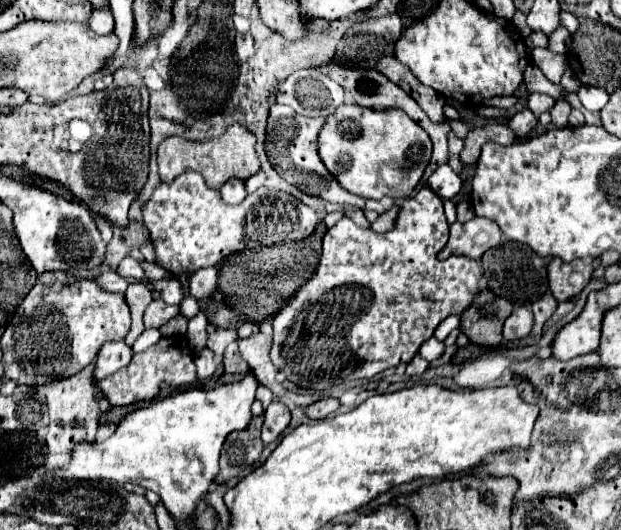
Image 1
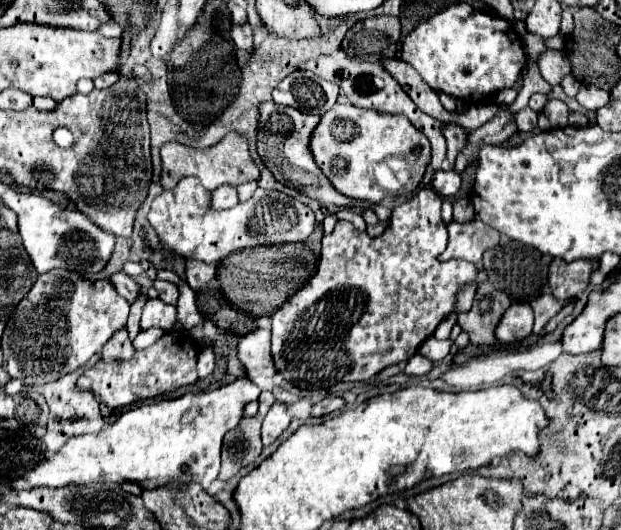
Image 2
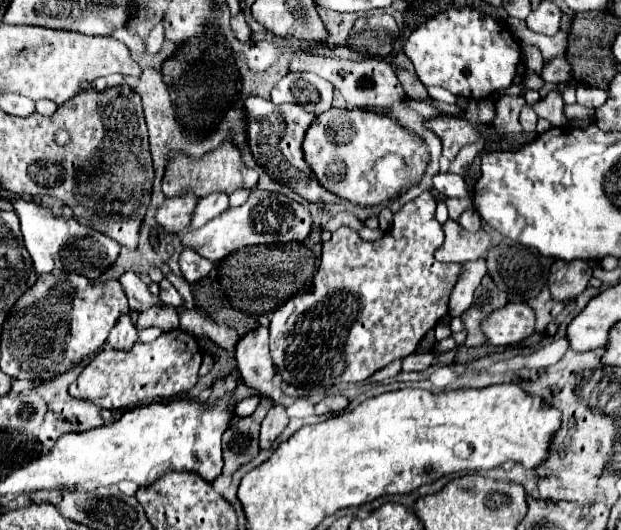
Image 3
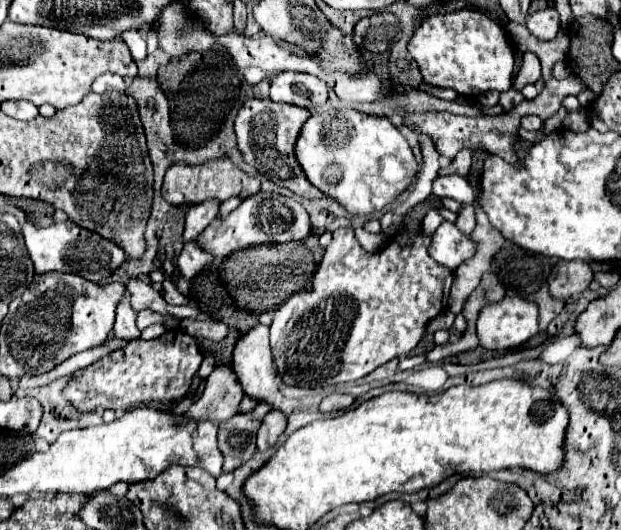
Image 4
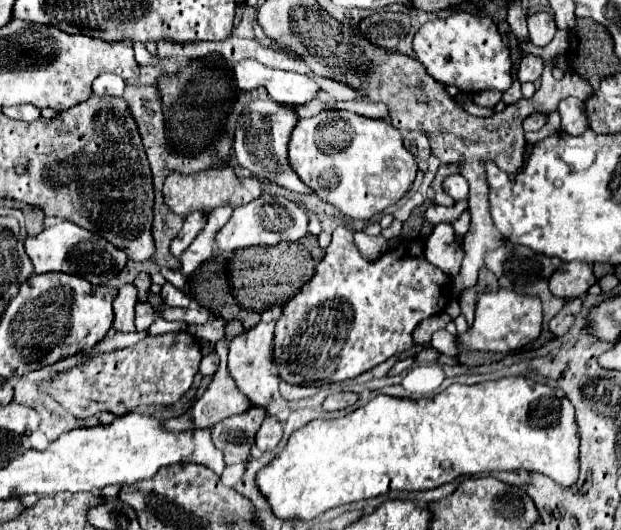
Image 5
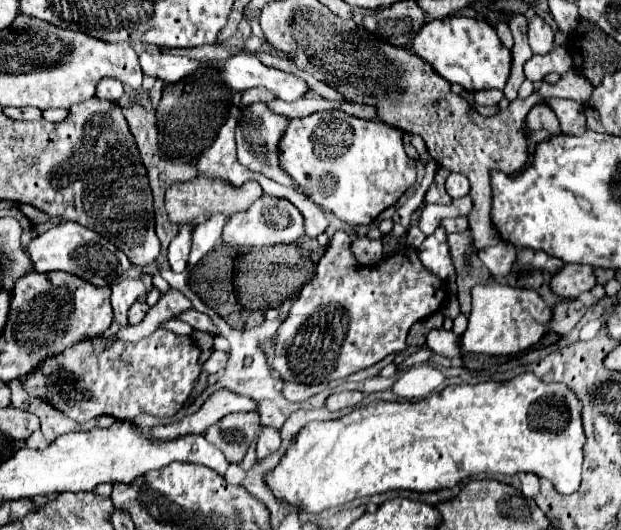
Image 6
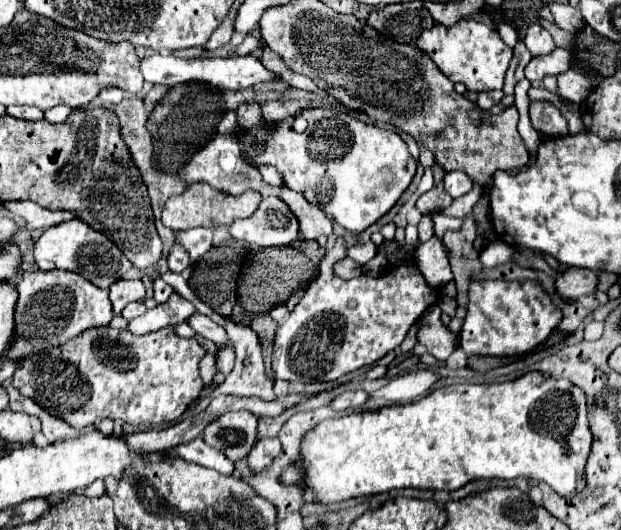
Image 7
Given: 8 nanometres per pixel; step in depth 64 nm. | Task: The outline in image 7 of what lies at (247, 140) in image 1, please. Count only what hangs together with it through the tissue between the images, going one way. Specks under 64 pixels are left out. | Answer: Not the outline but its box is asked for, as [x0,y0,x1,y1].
[162,184,262,232]

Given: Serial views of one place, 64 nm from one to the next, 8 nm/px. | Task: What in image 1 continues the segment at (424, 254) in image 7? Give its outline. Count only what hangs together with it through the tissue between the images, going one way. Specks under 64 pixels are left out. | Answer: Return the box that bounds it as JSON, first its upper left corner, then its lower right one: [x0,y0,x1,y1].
[438,218,500,260]

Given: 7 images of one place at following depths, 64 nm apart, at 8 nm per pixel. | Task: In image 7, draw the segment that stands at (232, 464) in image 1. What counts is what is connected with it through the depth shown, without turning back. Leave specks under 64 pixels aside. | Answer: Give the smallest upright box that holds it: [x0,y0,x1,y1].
[202,412,258,462]

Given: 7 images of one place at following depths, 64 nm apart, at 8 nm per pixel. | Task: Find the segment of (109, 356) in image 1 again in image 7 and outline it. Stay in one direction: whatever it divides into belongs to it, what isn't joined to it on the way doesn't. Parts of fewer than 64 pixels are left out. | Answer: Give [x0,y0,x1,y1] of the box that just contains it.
[110,280,144,316]

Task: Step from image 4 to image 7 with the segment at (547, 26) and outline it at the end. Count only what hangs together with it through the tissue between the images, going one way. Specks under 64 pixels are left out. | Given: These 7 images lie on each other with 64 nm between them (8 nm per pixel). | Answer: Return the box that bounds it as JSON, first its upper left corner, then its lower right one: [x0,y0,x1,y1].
[524,24,556,56]

